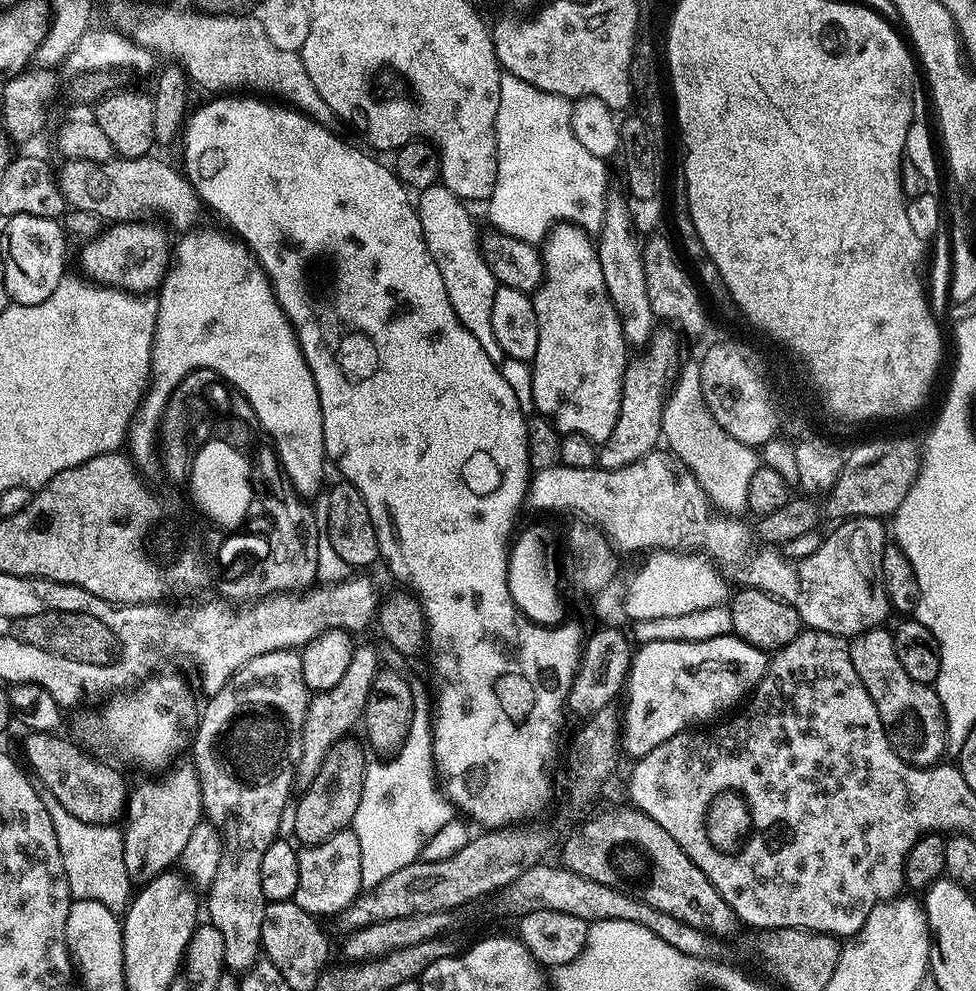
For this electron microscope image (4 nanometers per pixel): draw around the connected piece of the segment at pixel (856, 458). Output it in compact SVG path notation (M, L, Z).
M872 440L845 455L840 477L827 497L836 518L888 518L902 506L902 498L920 472L921 449L912 440Z

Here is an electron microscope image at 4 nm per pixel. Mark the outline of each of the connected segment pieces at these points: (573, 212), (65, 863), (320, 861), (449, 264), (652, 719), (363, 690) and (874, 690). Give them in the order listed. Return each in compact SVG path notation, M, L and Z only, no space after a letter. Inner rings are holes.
M501 75L496 119L496 157L496 185L491 198L486 201L493 229L534 245L539 245L557 222L576 224L589 234L599 233L604 199L610 190L609 165L590 154L590 150L586 150L586 146L574 138L572 104L566 97L538 90L538 86L532 86L517 76Z
M31 775L31 786L37 791L53 823L67 886L73 899L100 902L111 912L123 913L132 896L132 885L126 872L126 862L123 861L123 831L115 825L84 823L74 817L37 776Z
M345 830L317 844L301 847L298 852L298 890L294 897L304 912L317 918L331 917L356 900L362 889L362 849L358 838Z
M443 182L420 190L415 197L414 207L422 222L422 234L430 250L430 258L438 262L438 274L442 274L442 283L446 285L446 294L450 298L450 306L454 306L454 314L458 314L462 326L466 326L466 330L478 338L482 350L486 350L492 360L503 361L504 351L502 346L498 346L498 338L494 338L492 321L494 294L498 285L480 252L476 224L471 214L464 209L467 207Z
M735 634L710 638L706 642L649 640L641 645L641 648L639 646L635 649L628 672L626 683L628 702L627 704L625 702L622 714L622 748L625 753L629 752L632 758L650 754L654 746L662 746L662 742L674 738L674 734L689 731L693 726L707 725L711 721L708 719L715 712L724 712L732 707L735 709L760 685L770 659L769 653L750 646Z
M357 647L350 658L350 666L346 666L346 674L338 686L330 686L330 690L317 692L309 699L308 709L304 711L304 725L298 745L298 755L294 760L292 787L297 793L310 790L314 778L318 778L318 770L322 770L322 762L334 746L334 742L343 739L352 727L361 723L364 707L370 698L370 686L376 673L381 671L382 664L372 648Z
M884 626L871 628L869 632L851 637L848 645L850 662L854 662L854 670L858 670L866 694L870 694L874 706L878 706L878 718L882 718L882 726L888 731L894 751L915 768L931 768L945 759L948 747L944 707L933 685L914 682L914 678L902 670L902 662L898 662L894 650L892 632L886 629Z

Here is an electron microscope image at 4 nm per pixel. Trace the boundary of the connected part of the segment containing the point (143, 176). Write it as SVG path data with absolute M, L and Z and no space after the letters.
M150 154L137 159L115 157L105 164L84 159L67 160L61 163L56 179L69 207L98 214L103 221L130 222L152 210L168 215L180 232L193 229L202 209L200 197L179 169L174 170L154 157Z

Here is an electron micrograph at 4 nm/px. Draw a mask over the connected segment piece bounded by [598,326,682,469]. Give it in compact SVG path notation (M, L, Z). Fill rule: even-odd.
M657 327L653 331L643 349L644 356L637 360L635 357L624 372L618 422L614 430L610 430L610 438L598 448L598 464L601 468L630 466L630 462L642 458L661 443L664 403L682 365L680 344L671 332L672 328L664 327L666 328Z

